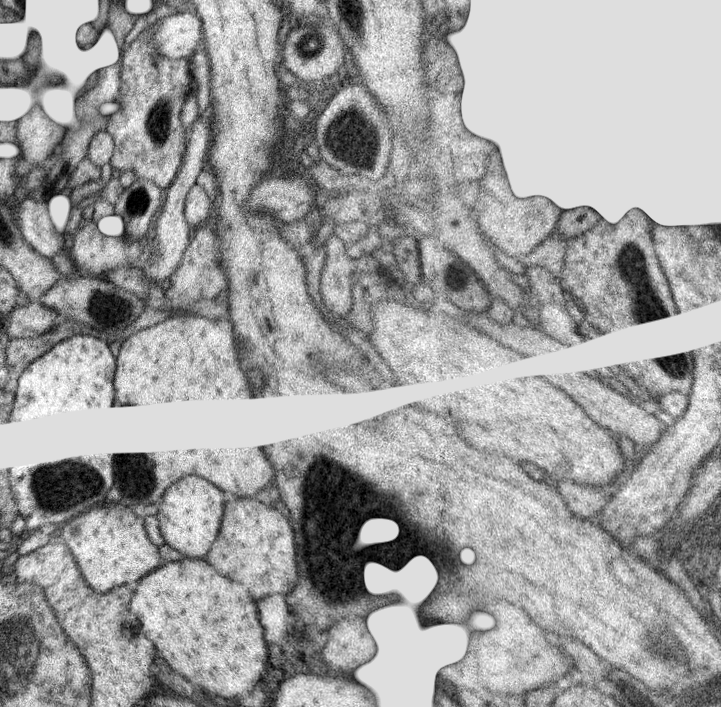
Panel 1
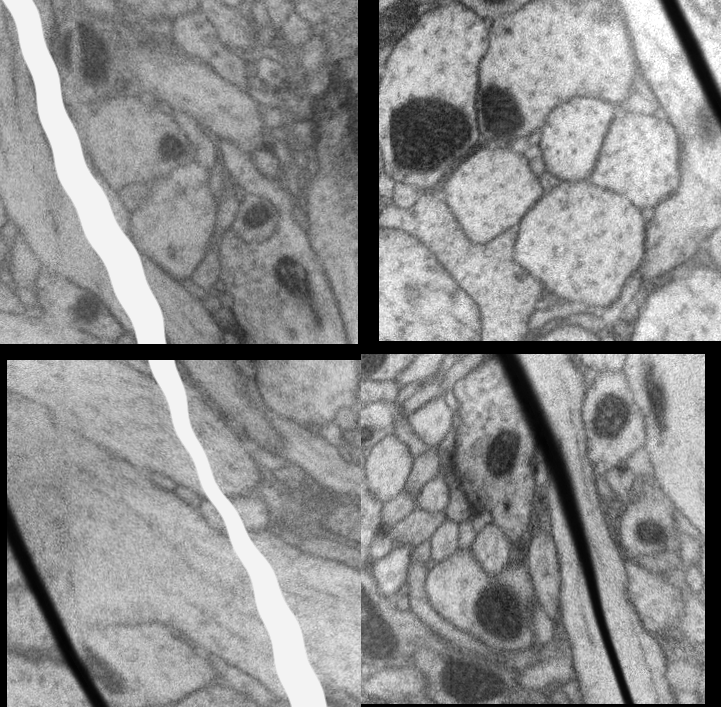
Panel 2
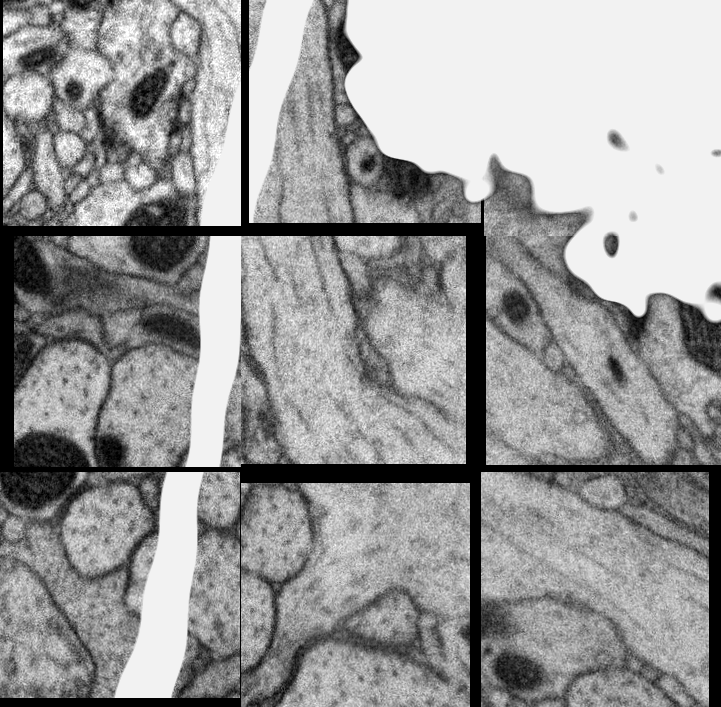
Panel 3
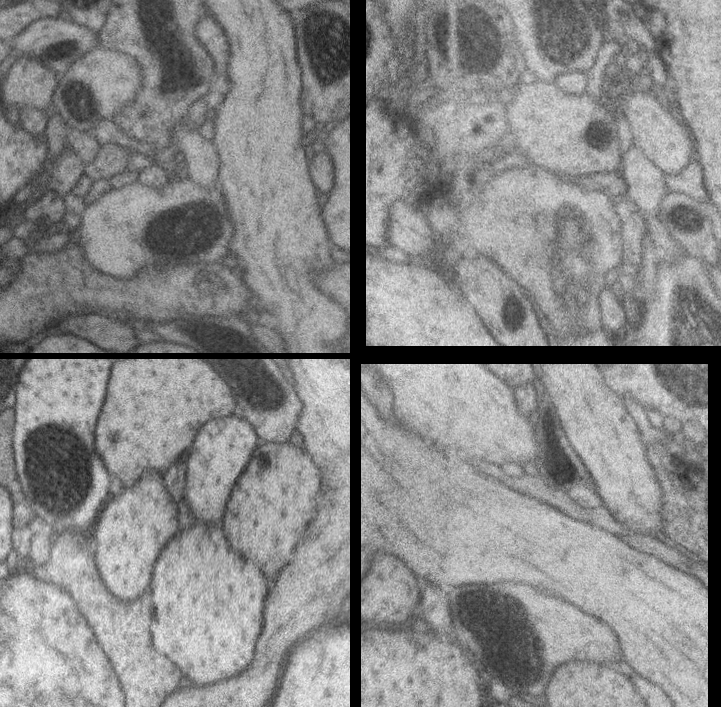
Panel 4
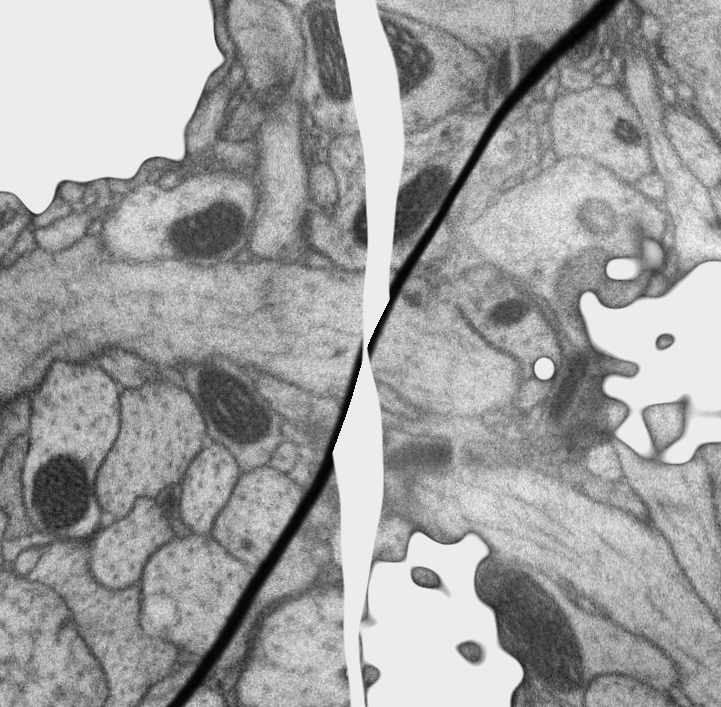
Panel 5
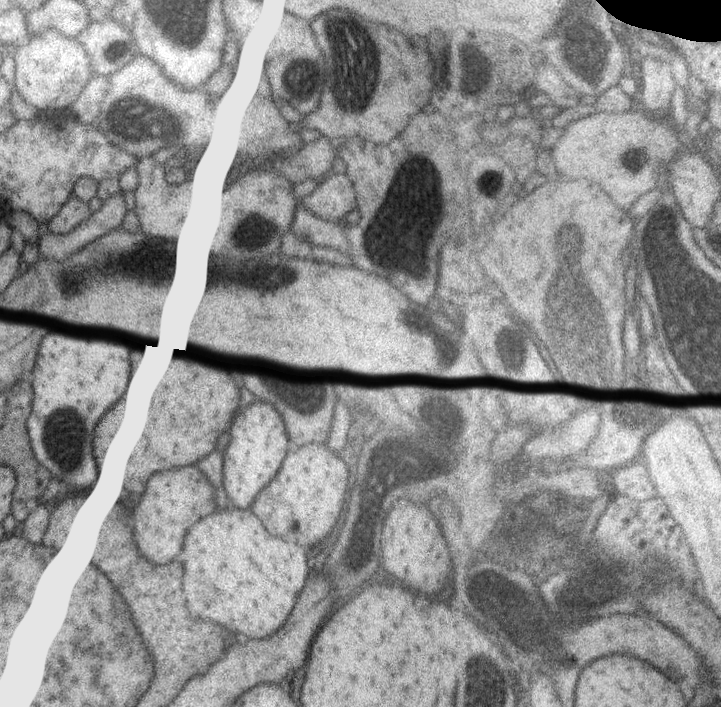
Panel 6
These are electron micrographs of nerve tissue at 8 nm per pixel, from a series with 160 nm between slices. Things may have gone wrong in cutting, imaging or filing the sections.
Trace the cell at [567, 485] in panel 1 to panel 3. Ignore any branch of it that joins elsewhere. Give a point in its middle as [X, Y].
[608, 492]

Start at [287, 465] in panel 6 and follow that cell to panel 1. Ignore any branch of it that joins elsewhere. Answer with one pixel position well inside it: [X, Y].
[253, 551]

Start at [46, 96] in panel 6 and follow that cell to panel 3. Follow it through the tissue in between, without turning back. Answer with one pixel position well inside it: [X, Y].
[26, 97]

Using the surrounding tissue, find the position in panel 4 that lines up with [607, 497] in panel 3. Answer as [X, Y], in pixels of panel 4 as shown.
[579, 504]

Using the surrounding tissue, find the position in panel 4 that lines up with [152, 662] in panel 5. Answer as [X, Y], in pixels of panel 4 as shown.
[164, 681]

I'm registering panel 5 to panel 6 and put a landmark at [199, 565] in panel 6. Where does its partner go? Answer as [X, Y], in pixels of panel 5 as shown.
[158, 585]

